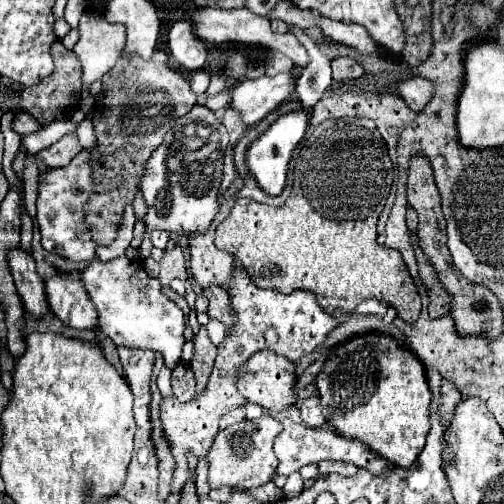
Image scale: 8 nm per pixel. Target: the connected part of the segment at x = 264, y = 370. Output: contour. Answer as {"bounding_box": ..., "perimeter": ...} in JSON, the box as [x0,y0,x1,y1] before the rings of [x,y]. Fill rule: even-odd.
{"bounding_box":[237,350,297,410],"perimeter":[[[261,350],[247,358],[239,368],[237,368],[237,390],[243,398],[249,402],[261,404],[263,408],[269,410],[283,410],[289,406],[297,404],[293,384],[295,384],[295,364],[283,356],[277,356],[275,352]]]}

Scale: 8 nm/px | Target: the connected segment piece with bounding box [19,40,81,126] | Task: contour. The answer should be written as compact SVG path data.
M59 40L51 44L51 58L55 64L55 70L41 80L41 84L25 86L19 92L19 106L29 112L41 126L51 124L55 120L67 120L79 106L79 92L81 92L81 64L73 50L67 50Z

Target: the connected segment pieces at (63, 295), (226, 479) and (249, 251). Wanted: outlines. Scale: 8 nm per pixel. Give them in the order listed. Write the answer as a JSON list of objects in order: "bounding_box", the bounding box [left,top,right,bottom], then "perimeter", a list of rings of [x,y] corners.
[{"bounding_box":[45,272,97,328],"perimeter":[[[59,272],[45,280],[49,308],[71,328],[97,328],[97,310],[89,300],[79,272]]]},{"bounding_box":[207,414,281,488],"perimeter":[[[263,414],[259,420],[245,420],[239,424],[231,424],[225,430],[221,430],[211,444],[211,450],[207,454],[209,462],[209,486],[221,488],[255,488],[265,482],[269,482],[277,468],[277,458],[273,454],[273,440],[281,432],[281,424],[271,418],[269,414]]]},{"bounding_box":[217,118,421,322],"perimeter":[[[341,118],[319,124],[301,142],[301,152],[295,160],[295,182],[289,200],[279,206],[267,206],[249,198],[241,198],[231,208],[231,214],[217,226],[217,248],[233,254],[245,268],[257,288],[289,294],[293,290],[311,290],[317,294],[325,312],[341,316],[351,312],[367,298],[379,298],[397,308],[405,322],[415,322],[421,312],[421,298],[407,272],[401,254],[377,242],[377,220],[393,184],[393,164],[387,154],[387,144],[369,118]]]}]

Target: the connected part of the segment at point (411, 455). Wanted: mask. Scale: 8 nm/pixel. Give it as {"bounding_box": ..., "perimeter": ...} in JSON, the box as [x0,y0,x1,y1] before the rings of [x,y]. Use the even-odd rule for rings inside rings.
{"bounding_box":[315,332,431,468],"perimeter":[[[363,332],[337,344],[315,384],[323,416],[341,436],[361,440],[401,468],[417,460],[429,432],[431,392],[421,360],[391,334]]]}

